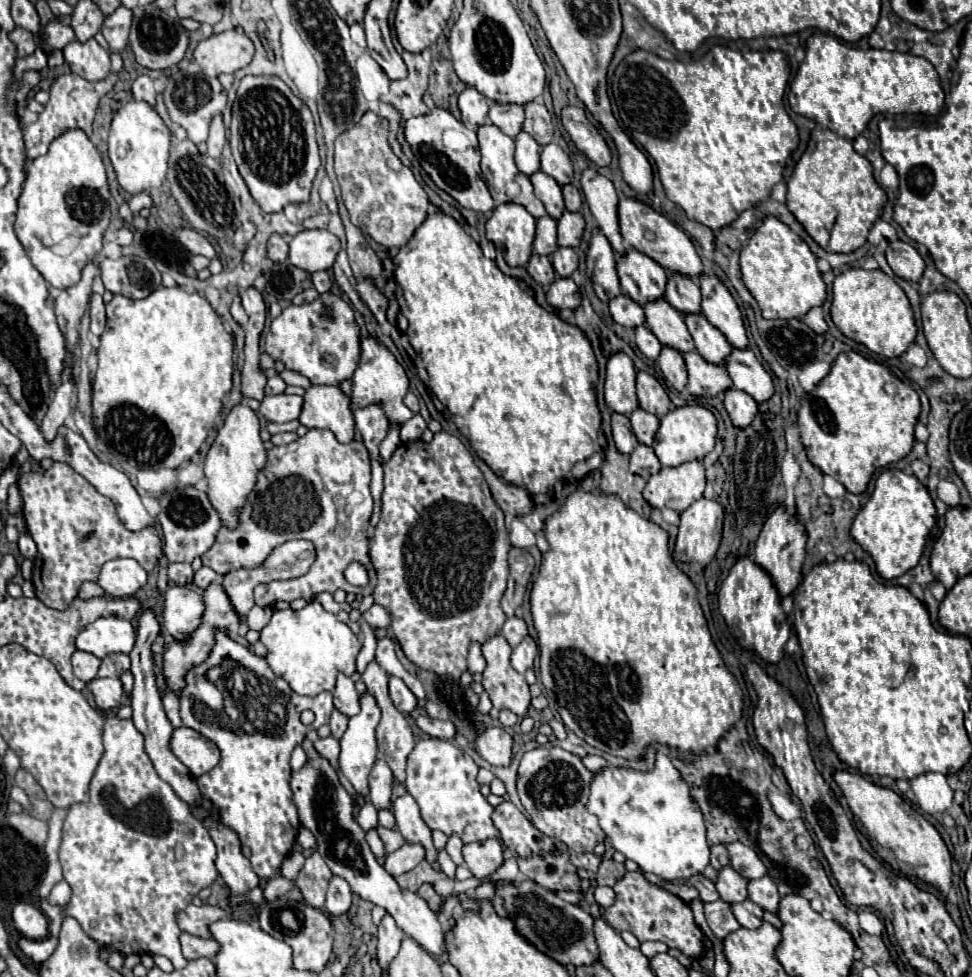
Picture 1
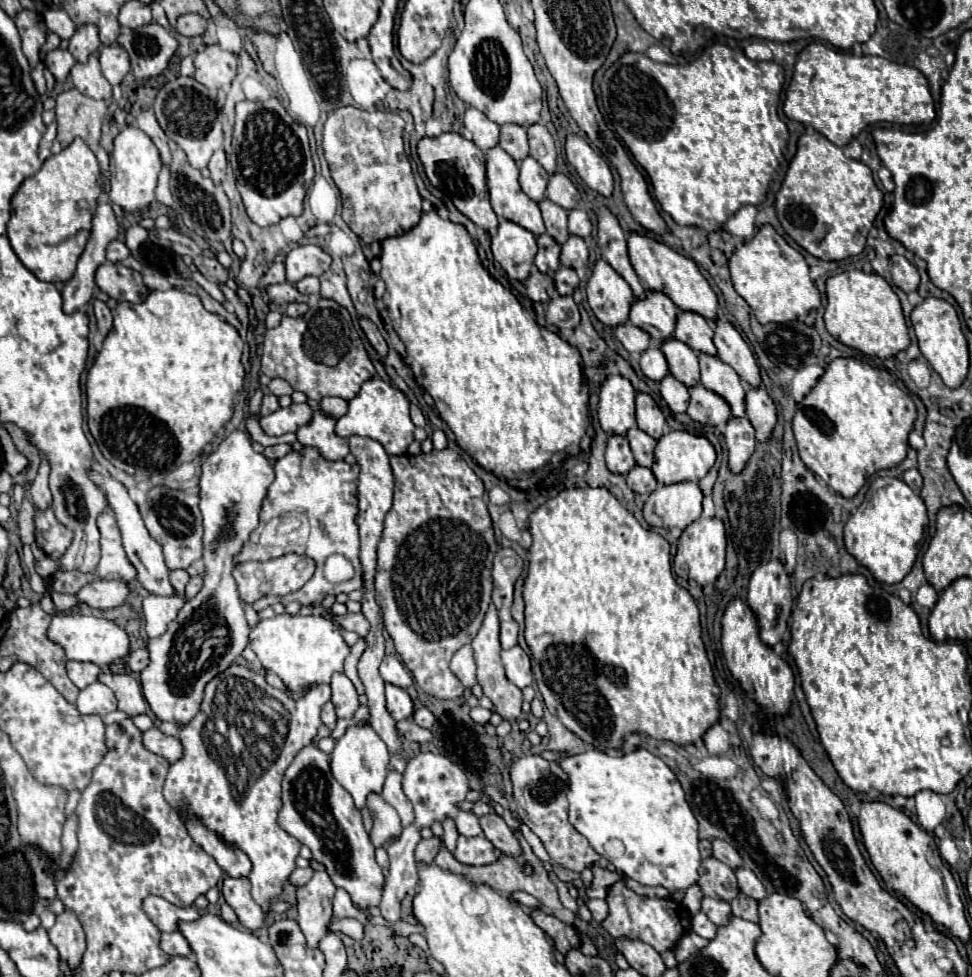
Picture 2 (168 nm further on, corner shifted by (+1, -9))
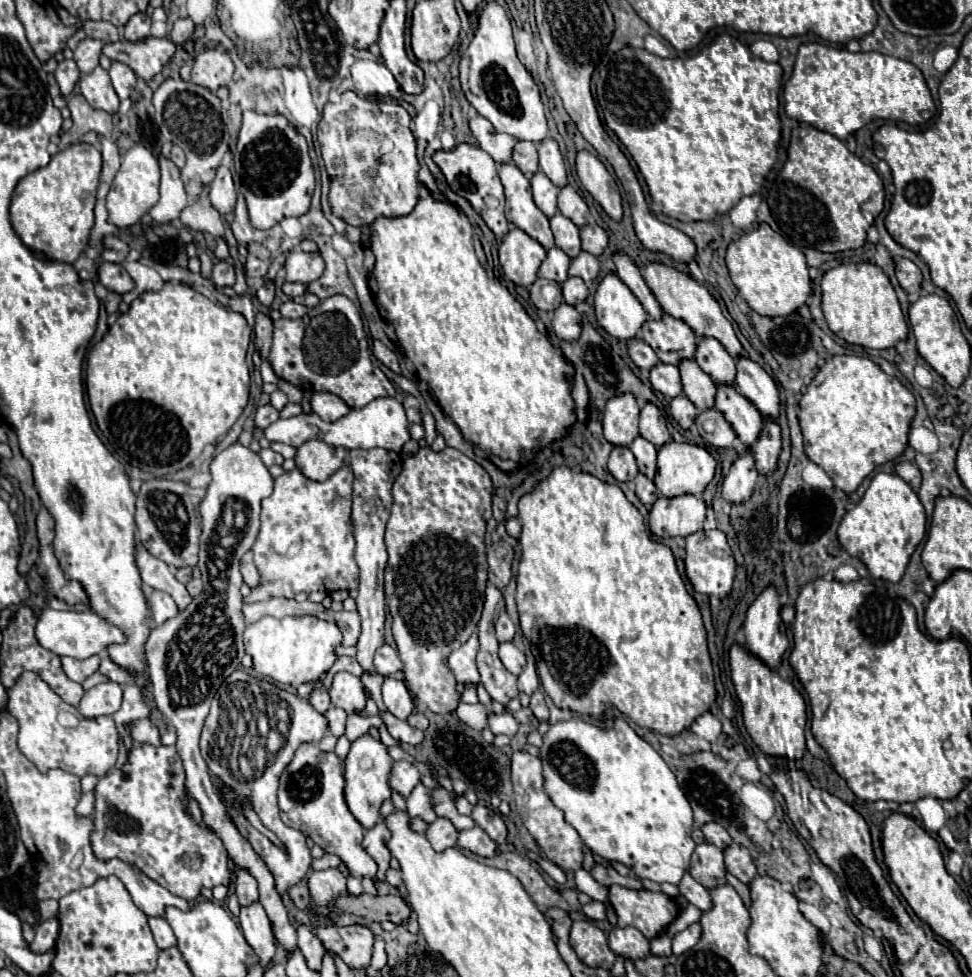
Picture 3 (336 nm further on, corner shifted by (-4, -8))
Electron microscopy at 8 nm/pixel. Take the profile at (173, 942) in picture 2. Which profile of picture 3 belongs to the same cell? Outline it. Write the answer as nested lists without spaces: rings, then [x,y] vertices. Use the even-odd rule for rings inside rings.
[[[149,918],[149,926],[151,926],[151,932],[155,936],[155,942],[161,950],[167,950],[171,946],[177,946],[177,938],[175,938],[175,932],[173,928],[167,924],[165,918]]]

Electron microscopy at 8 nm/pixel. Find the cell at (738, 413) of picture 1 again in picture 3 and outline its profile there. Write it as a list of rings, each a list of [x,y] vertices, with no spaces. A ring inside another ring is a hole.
[[[743,448],[733,462],[729,474],[723,480],[723,498],[729,502],[743,502],[751,496],[755,484],[759,480],[759,472],[755,468],[755,456],[751,448]]]

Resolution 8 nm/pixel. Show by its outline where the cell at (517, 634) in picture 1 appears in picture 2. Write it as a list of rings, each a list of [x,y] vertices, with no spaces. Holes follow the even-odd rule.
[[[502,619],[500,621],[500,643],[502,643],[502,649],[514,647],[516,639],[518,639],[518,623],[514,619]]]

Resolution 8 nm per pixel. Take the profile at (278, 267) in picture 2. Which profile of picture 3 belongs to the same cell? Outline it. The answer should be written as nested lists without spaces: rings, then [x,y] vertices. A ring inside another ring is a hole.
[[[267,280],[259,290],[257,290],[257,298],[261,304],[269,306],[275,298],[275,280]]]

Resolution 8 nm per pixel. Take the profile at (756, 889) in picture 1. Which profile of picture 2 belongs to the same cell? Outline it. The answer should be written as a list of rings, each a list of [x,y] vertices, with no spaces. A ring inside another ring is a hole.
[[[738,867],[734,873],[736,873],[738,887],[740,887],[742,893],[746,893],[748,897],[752,897],[752,899],[756,899],[756,901],[760,901],[760,899],[766,897],[766,889],[764,889],[764,885],[760,883],[760,879],[758,879],[750,869],[746,869],[746,867]]]

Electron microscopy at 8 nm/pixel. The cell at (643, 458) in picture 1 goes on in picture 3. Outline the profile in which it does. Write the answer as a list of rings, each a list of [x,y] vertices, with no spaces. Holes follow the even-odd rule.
[[[637,474],[637,476],[635,476],[633,488],[635,488],[639,500],[641,500],[645,506],[651,506],[651,504],[661,496],[659,490],[657,490],[657,486],[655,486],[655,482],[653,482],[651,478],[647,478],[645,474]]]

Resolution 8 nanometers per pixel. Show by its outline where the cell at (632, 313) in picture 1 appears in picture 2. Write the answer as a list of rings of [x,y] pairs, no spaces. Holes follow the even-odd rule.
[[[624,323],[624,325],[616,327],[614,329],[614,335],[618,337],[618,341],[624,345],[624,349],[628,353],[642,353],[650,345],[648,333],[644,333],[642,329],[638,329],[638,327],[630,325],[630,323]]]

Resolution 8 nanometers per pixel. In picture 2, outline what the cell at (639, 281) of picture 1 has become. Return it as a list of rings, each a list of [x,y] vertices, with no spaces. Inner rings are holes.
[[[646,291],[646,299],[636,299],[630,309],[630,323],[646,331],[658,345],[674,337],[676,317],[678,307],[664,293]]]

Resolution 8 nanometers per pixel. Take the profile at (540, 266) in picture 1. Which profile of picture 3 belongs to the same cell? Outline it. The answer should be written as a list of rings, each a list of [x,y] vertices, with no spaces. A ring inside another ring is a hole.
[[[537,278],[531,286],[529,286],[529,294],[531,294],[531,302],[541,308],[541,310],[555,310],[561,302],[563,302],[563,296],[561,296],[561,286],[551,282],[551,280],[543,280],[543,278]]]

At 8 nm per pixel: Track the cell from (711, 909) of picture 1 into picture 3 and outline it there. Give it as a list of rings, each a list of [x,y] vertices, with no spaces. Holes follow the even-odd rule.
[[[691,924],[687,930],[679,932],[675,938],[673,938],[673,954],[679,956],[683,954],[685,950],[689,950],[691,946],[695,946],[701,938],[701,926],[699,924]]]

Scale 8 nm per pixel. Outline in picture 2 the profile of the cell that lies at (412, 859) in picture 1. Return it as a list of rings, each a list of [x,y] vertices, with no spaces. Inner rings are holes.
[[[436,835],[432,839],[420,839],[420,843],[416,847],[416,861],[418,863],[432,863],[440,845],[442,845],[442,839]]]

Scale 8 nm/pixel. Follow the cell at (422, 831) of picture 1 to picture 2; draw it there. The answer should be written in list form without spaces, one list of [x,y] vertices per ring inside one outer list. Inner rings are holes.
[[[390,771],[388,773],[382,797],[398,811],[398,815],[402,819],[402,825],[410,825],[414,821],[412,803],[410,803],[410,799],[402,791],[402,773],[398,773],[398,771]]]

